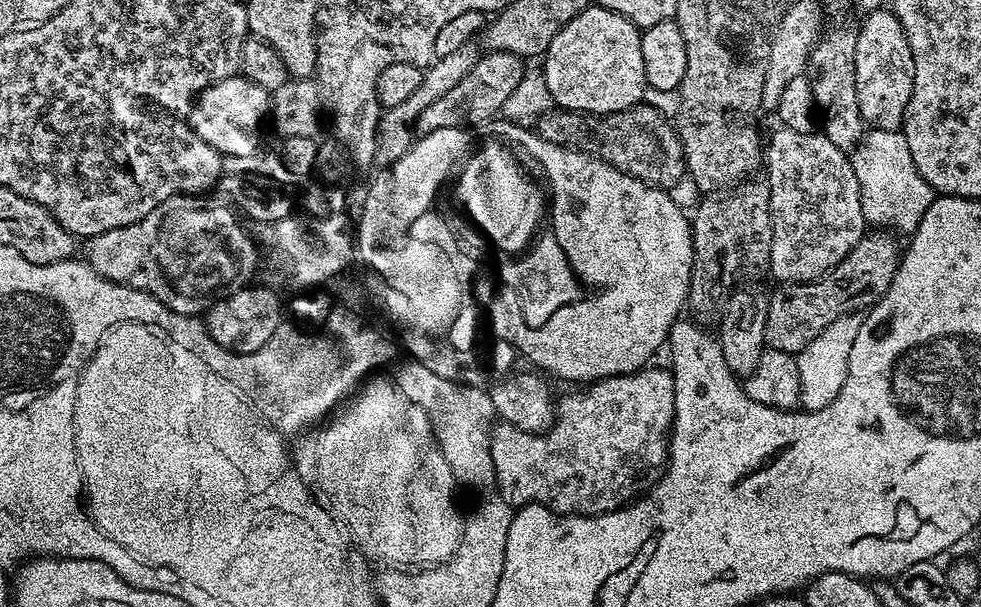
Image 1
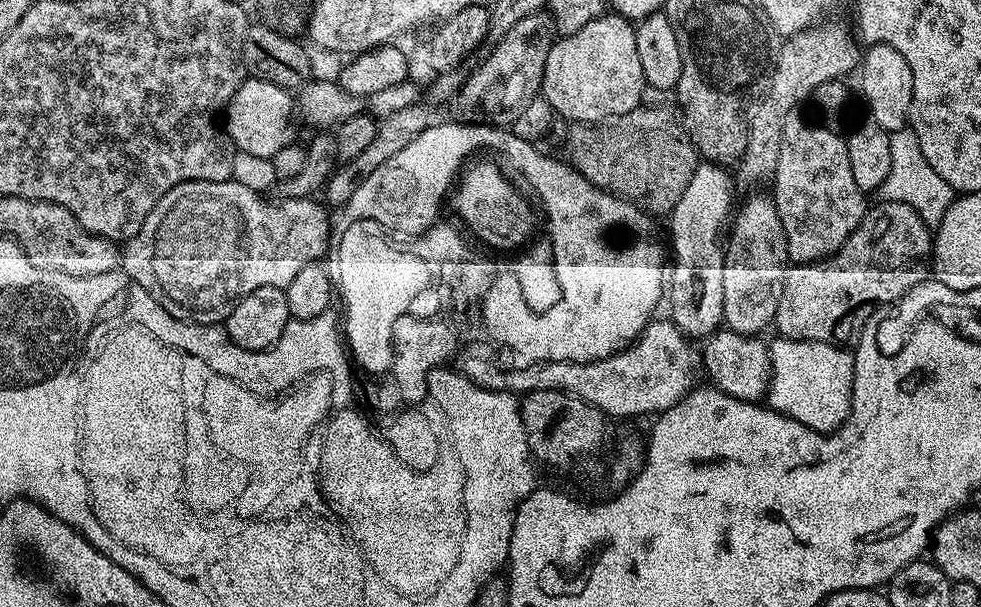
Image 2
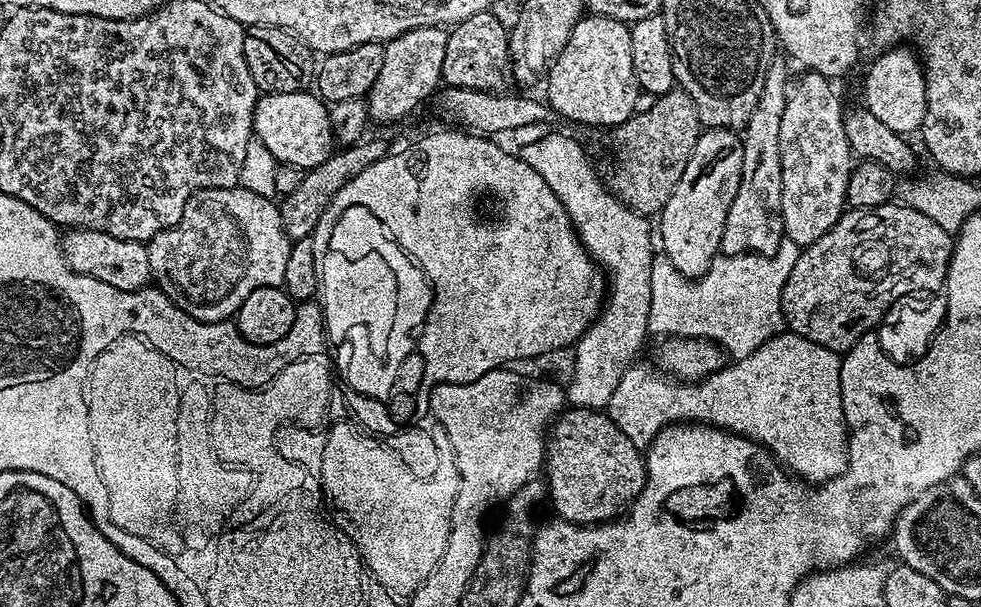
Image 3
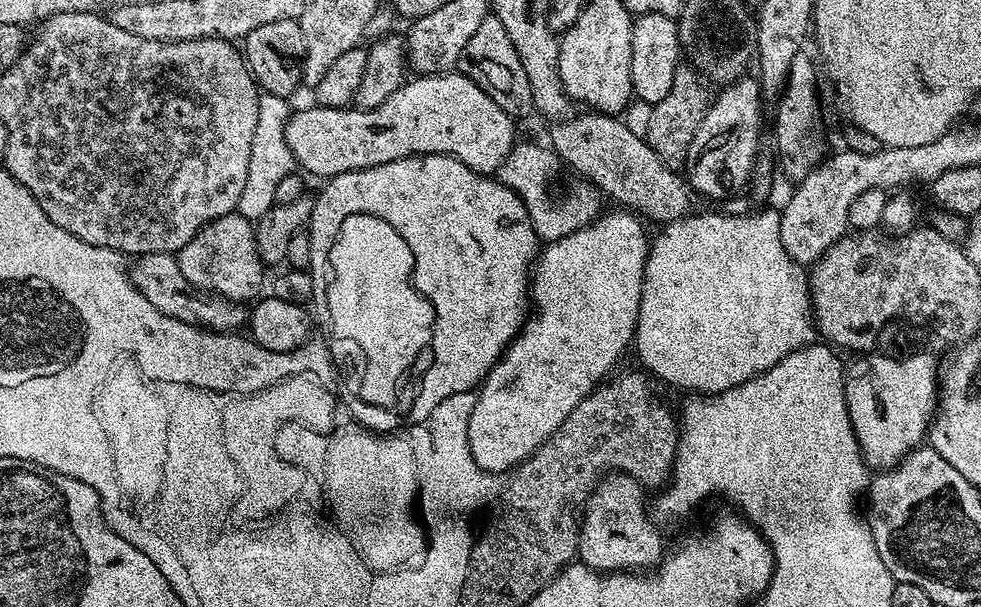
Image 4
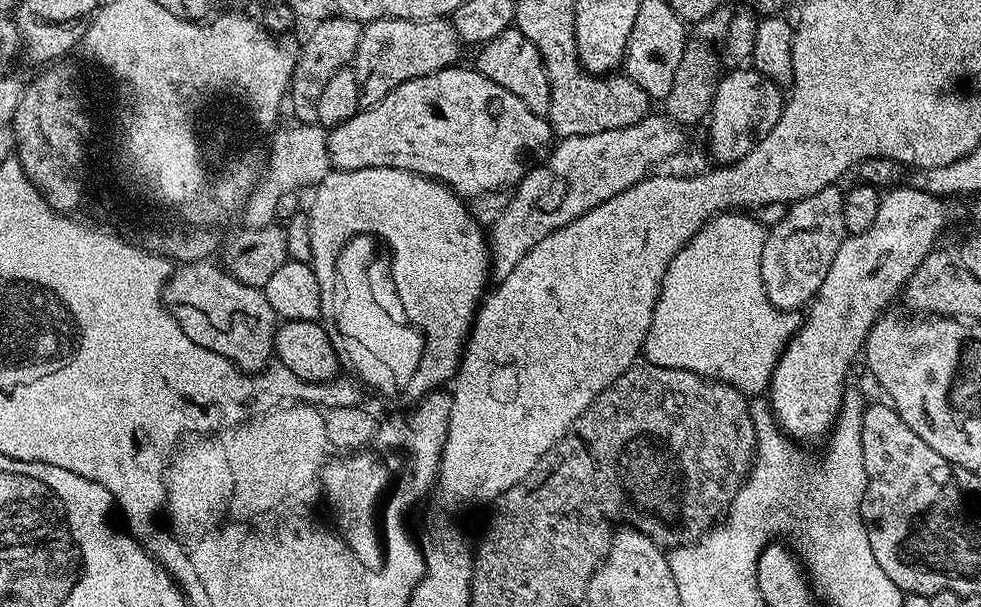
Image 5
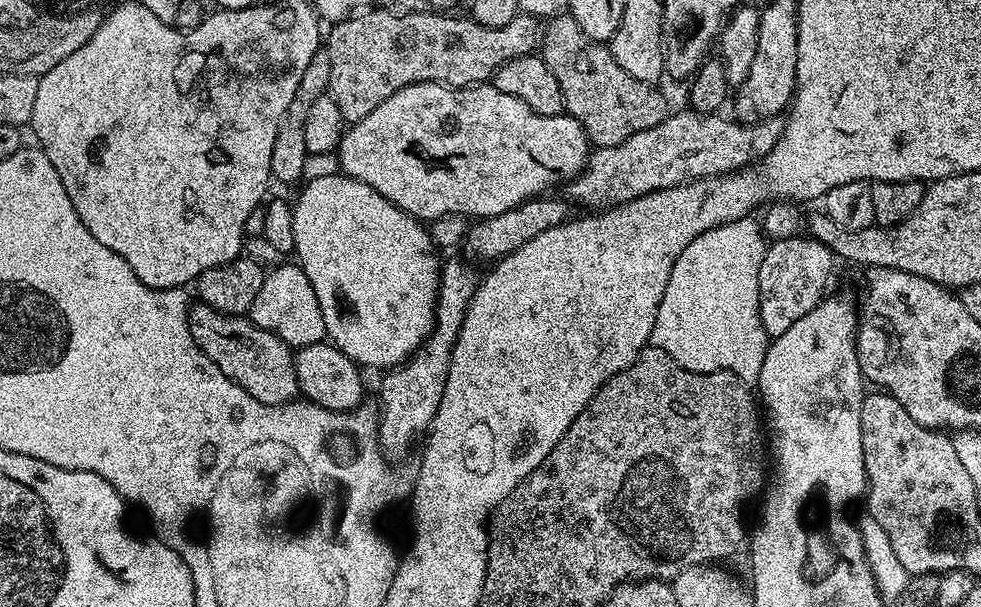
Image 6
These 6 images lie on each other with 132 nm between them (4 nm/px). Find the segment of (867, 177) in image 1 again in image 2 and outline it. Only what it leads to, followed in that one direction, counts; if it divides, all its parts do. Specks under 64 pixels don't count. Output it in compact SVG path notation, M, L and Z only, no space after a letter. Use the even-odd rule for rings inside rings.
M901 130L890 135L890 174L886 174L886 182L878 190L884 200L902 202L913 208L922 218L924 225L930 230L940 227L946 210L952 205L954 190L942 178L942 174L934 171L934 166L926 162L922 154L922 146L918 146L918 138L910 130Z

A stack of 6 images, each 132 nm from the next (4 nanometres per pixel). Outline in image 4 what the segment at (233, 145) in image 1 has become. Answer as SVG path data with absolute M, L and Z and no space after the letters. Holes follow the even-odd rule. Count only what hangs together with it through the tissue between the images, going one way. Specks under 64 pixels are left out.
M459 70L441 72L438 76L417 75L412 79L401 84L398 90L394 90L394 94L390 94L390 98L382 102L382 106L373 108L311 106L312 108L304 108L301 112L293 111L286 126L286 142L297 165L301 169L304 167L303 171L309 177L312 175L331 178L343 172L357 172L360 168L382 166L386 162L394 162L407 156L442 154L462 161L476 172L495 173L518 140L517 125L516 128L512 125L515 124L513 117L508 116L506 110L502 110L502 106L494 102L494 98L487 96L469 76Z

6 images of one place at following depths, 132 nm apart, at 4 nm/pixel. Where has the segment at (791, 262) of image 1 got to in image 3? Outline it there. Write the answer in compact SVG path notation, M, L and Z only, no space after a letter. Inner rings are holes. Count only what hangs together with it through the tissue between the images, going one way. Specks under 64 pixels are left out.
M805 71L800 81L788 93L786 110L782 114L782 218L787 239L801 246L818 242L826 230L840 221L846 211L846 190L854 167L854 153L846 138L844 114L846 104L840 101L831 79L817 72Z

